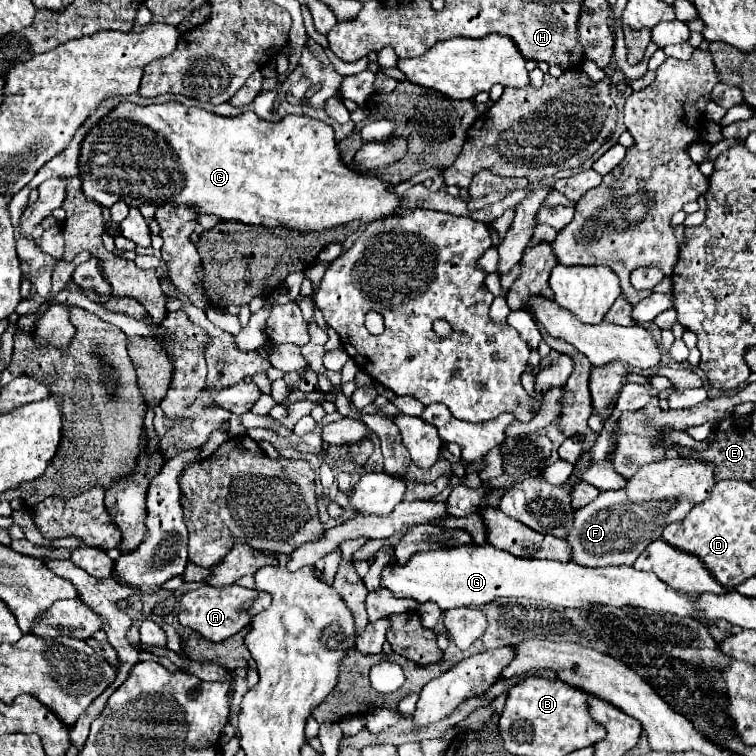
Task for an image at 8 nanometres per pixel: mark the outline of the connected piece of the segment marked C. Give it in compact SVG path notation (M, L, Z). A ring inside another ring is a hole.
M121 102L109 116L105 116L83 140L81 146L81 160L79 160L79 170L81 170L81 180L83 180L83 192L85 196L97 200L101 206L111 206L117 200L125 200L129 206L143 206L143 204L187 204L191 208L197 208L199 214L215 214L221 220L233 220L233 222L243 222L251 226L265 226L265 228L277 228L285 226L291 230L301 230L301 232L319 232L325 228L335 228L341 224L347 224L351 220L361 220L361 222L373 222L381 220L387 216L395 216L395 208L401 204L405 196L395 194L395 186L383 182L379 176L367 176L351 166L347 166L341 160L341 154L337 150L337 142L333 140L333 130L315 118L309 116L285 116L281 122L265 122L253 112L243 112L241 116L217 116L201 108L185 108L177 102L167 102L167 104L153 104L153 106L137 106L131 102Z

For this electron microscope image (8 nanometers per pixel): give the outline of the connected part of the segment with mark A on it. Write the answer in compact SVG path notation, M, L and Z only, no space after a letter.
M231 584L231 586L223 586L223 588L213 588L213 586L201 586L197 590L189 590L181 596L179 600L179 622L191 630L195 630L197 634L201 634L205 640L211 640L211 642L221 642L233 634L237 634L239 630L243 630L249 622L249 612L239 612L239 606L245 602L245 600L251 600L255 598L253 602L253 608L251 610L261 610L261 608L267 608L269 606L269 596L261 594L261 592L253 592L253 590L247 590L247 588L241 588L237 584Z

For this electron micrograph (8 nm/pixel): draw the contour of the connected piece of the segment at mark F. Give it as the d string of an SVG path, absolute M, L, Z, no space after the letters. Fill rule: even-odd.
M681 456L641 466L625 490L601 492L593 502L575 510L573 528L565 538L571 548L569 560L589 568L613 564L633 566L645 546L661 538L667 524L683 520L695 504L709 496L715 484L713 472L715 468L711 464Z

